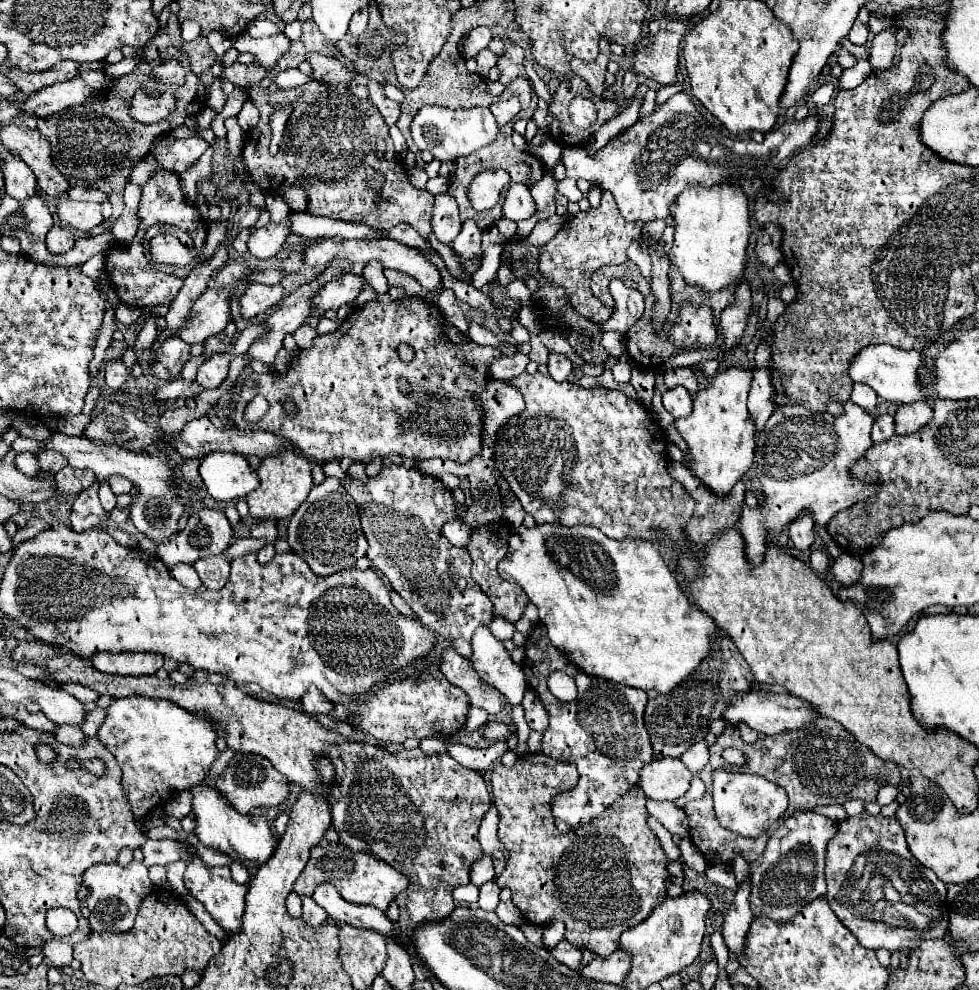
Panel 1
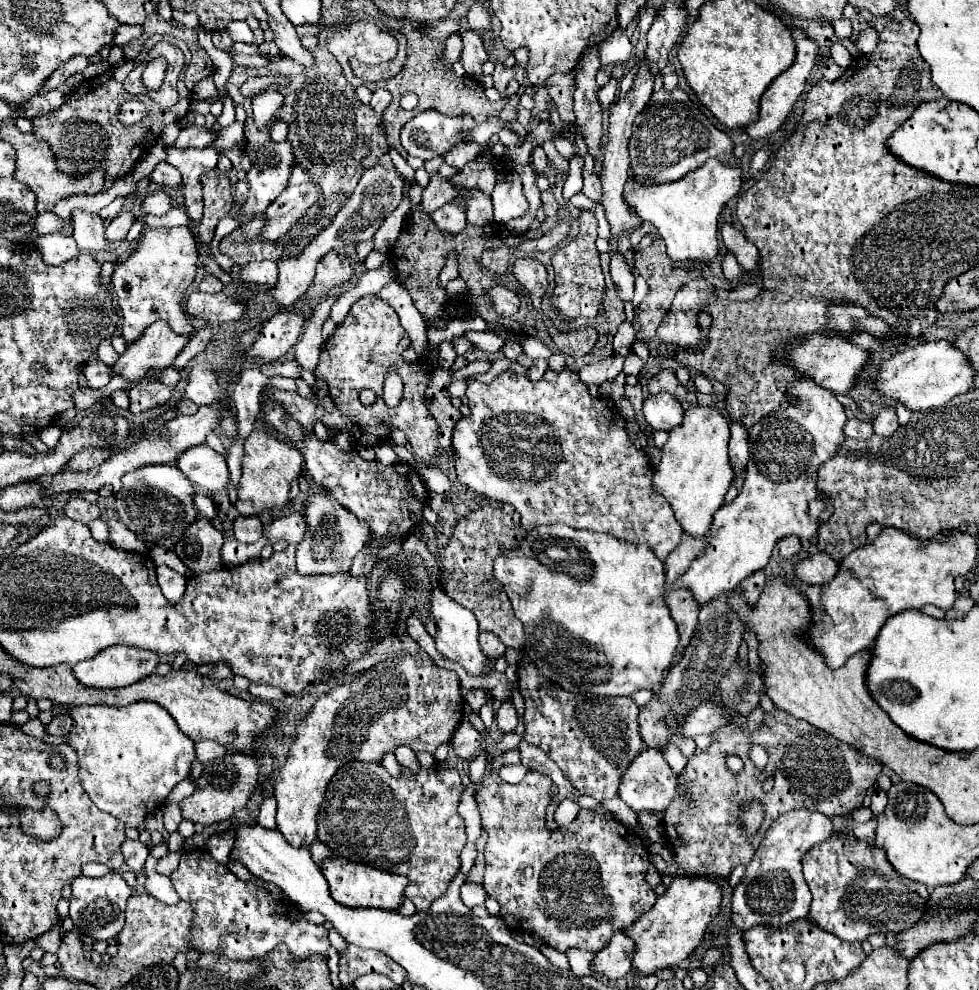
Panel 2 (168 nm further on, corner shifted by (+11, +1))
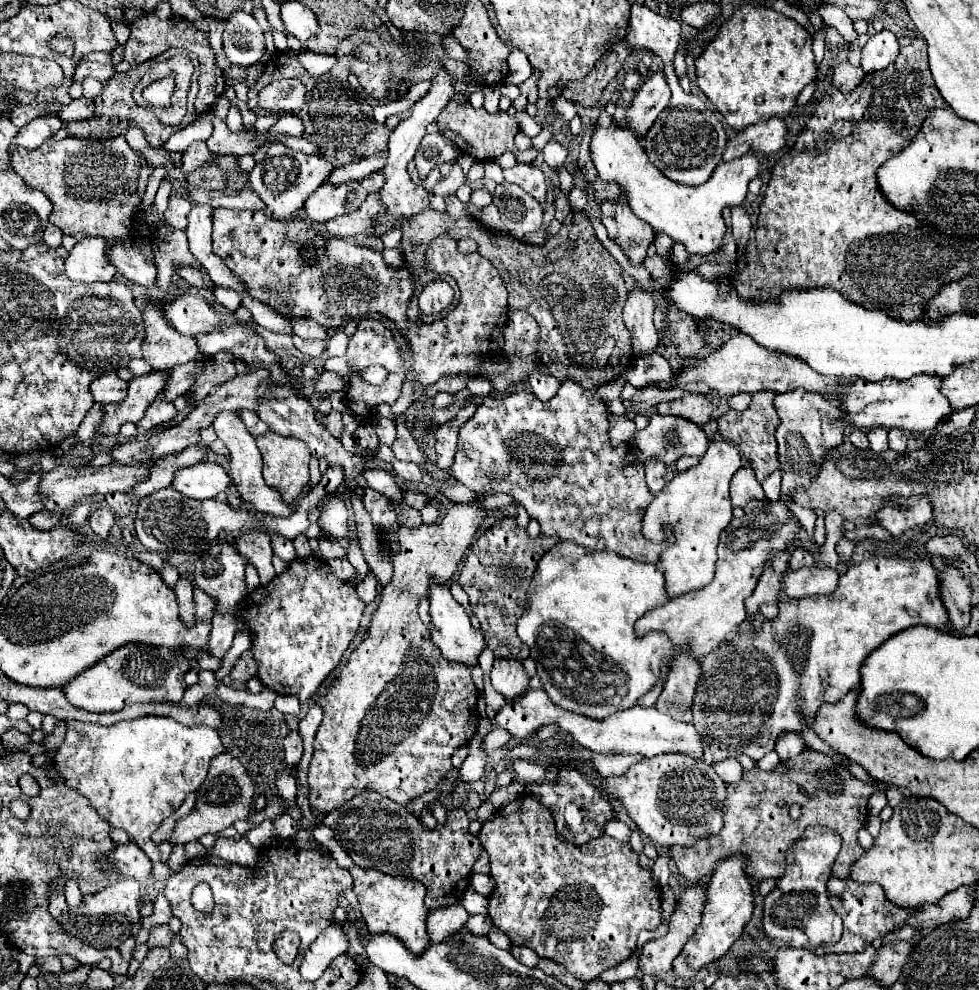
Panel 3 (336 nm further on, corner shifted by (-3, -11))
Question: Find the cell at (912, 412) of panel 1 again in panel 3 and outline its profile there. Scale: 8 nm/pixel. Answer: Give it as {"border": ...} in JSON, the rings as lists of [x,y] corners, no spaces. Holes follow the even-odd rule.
{"border":[[[890,428],[888,430],[888,442],[890,442],[890,450],[894,452],[904,452],[906,450],[906,432],[900,428]]]}

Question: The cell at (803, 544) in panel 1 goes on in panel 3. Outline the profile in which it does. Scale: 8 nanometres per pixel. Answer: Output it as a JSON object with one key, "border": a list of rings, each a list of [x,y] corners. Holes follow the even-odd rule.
{"border":[[[796,548],[792,558],[790,558],[790,568],[796,570],[796,568],[802,568],[802,566],[814,566],[816,560],[814,556],[808,552],[808,550],[802,550],[802,548]]]}

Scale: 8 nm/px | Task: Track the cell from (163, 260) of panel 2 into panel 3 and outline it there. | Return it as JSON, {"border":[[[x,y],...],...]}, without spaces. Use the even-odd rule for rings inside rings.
{"border":[[[146,302],[144,324],[146,344],[142,344],[144,360],[160,372],[168,372],[178,364],[186,364],[198,358],[198,346],[194,338],[186,338],[166,324],[162,318],[162,302]]]}

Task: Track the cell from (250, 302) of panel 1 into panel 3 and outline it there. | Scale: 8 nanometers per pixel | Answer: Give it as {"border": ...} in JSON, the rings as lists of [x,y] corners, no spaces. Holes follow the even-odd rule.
{"border":[[[182,294],[162,306],[166,322],[184,336],[196,336],[222,326],[222,314],[204,298]]]}

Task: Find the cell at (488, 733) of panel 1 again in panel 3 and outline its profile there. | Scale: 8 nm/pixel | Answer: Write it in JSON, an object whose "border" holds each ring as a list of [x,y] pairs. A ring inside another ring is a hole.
{"border":[[[476,734],[470,742],[468,742],[468,748],[470,748],[470,754],[468,758],[464,760],[464,764],[460,766],[460,778],[458,778],[458,784],[466,784],[466,782],[476,782],[484,776],[484,770],[486,770],[486,756],[480,748],[480,742],[482,742],[482,734]]]}

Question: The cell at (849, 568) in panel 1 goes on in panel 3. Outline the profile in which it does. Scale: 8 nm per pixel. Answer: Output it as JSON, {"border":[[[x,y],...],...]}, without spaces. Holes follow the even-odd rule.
{"border":[[[800,568],[800,570],[786,570],[782,576],[784,594],[788,598],[804,598],[814,594],[830,594],[838,586],[838,570],[834,568]]]}

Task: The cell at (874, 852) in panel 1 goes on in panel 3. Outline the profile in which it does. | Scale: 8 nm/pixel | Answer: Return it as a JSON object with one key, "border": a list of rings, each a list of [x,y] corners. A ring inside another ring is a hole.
{"border":[[[850,878],[828,880],[828,894],[830,904],[834,912],[844,922],[844,934],[836,944],[830,944],[826,948],[816,948],[816,954],[842,954],[842,952],[862,952],[866,944],[870,944],[874,938],[882,938],[888,932],[894,932],[904,926],[906,916],[910,916],[910,910],[894,908],[894,904],[886,904],[886,898],[882,896],[882,886],[878,884],[858,884]]]}

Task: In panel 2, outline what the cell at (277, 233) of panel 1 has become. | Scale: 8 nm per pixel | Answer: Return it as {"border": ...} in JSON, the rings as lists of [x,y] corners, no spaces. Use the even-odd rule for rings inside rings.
{"border":[[[316,184],[286,186],[286,190],[266,208],[266,226],[262,228],[260,238],[264,242],[278,242],[314,204],[320,204],[320,188],[316,188]]]}

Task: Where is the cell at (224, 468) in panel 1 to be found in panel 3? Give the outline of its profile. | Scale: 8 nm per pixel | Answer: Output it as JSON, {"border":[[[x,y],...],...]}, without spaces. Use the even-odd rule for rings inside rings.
{"border":[[[208,462],[178,468],[172,480],[172,488],[176,492],[182,492],[182,496],[194,500],[216,498],[218,494],[226,492],[228,486],[230,486],[230,476],[226,474],[226,470],[218,464],[208,464]]]}

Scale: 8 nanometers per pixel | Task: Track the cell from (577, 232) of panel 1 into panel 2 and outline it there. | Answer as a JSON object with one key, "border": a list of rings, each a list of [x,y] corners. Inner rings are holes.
{"border":[[[580,210],[578,216],[580,232],[578,236],[552,256],[552,268],[556,272],[556,290],[552,294],[554,304],[570,318],[596,318],[598,302],[604,296],[602,286],[602,268],[600,268],[600,252],[596,250],[596,218],[592,210]]]}

